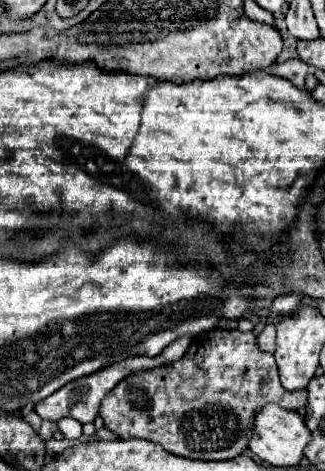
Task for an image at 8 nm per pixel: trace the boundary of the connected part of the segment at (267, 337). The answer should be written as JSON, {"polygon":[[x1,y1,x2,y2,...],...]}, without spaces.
{"polygon":[[267,323,265,329,257,335,257,345,261,351,267,351,267,353,275,351,275,325,273,323]]}

